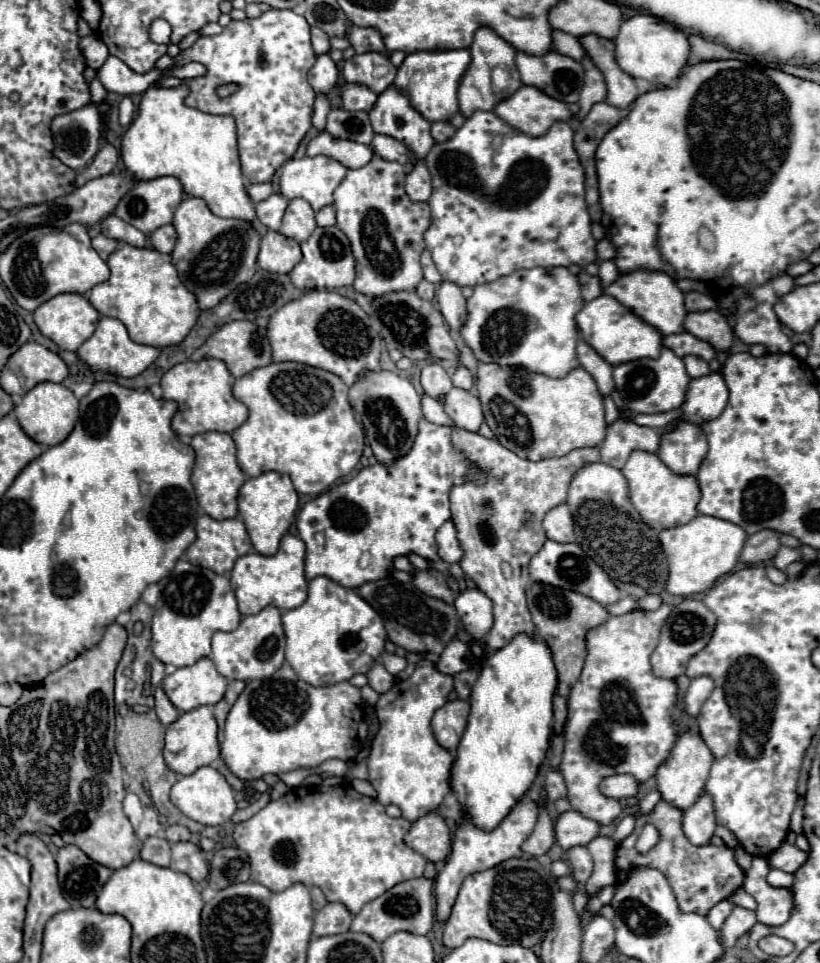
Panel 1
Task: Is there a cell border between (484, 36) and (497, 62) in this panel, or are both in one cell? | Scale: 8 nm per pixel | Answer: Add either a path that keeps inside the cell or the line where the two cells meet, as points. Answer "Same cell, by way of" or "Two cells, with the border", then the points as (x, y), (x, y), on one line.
Same cell, by way of (499, 54)

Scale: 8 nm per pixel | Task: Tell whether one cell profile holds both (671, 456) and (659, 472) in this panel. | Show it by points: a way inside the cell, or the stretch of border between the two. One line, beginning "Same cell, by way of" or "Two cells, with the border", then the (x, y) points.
Two cells, with the border (657, 453), (658, 458), (674, 474), (696, 477)

